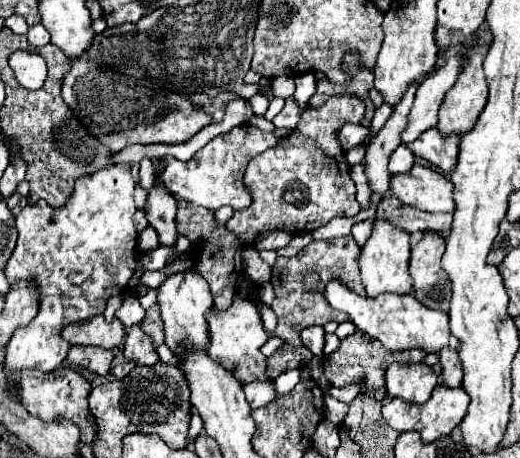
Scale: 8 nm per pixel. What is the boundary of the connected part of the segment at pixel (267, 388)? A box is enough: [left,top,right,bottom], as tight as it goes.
[243,380,277,408]

